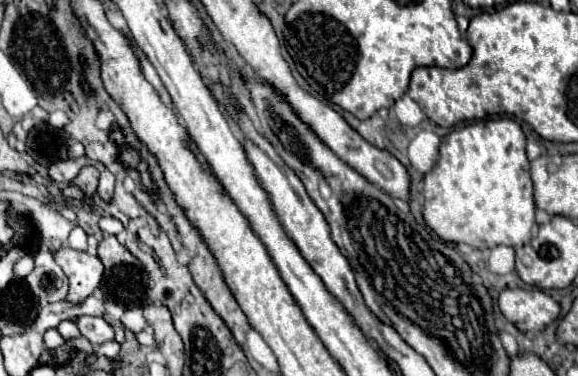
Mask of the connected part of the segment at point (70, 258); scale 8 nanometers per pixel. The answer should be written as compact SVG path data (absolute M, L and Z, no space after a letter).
M64 245L58 251L54 251L54 259L70 279L70 291L66 295L68 301L80 303L100 285L104 267L98 257Z

